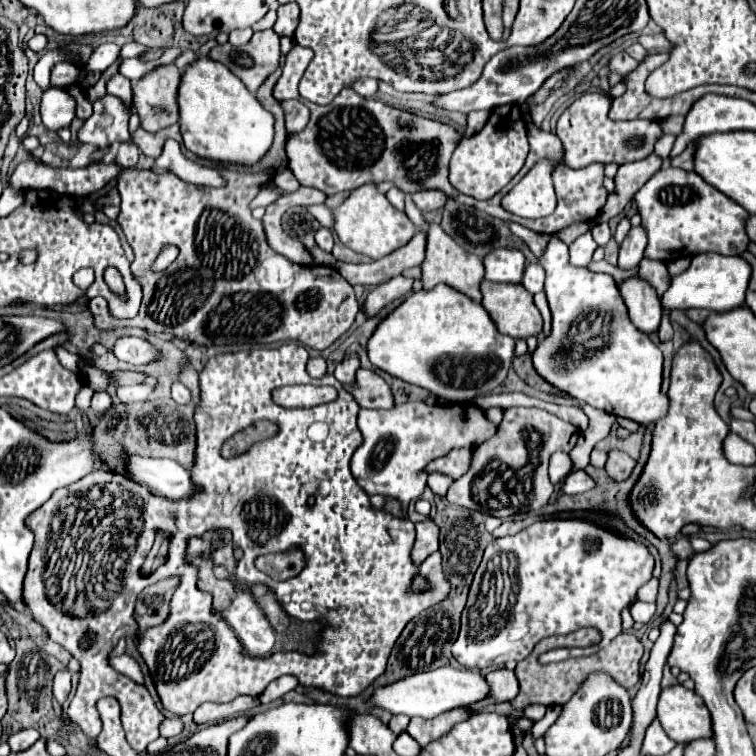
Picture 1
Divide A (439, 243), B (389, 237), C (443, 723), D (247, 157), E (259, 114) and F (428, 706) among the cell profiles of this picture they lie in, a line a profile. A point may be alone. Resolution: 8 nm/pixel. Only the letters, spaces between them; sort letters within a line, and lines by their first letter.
A
B
C
D E
F

